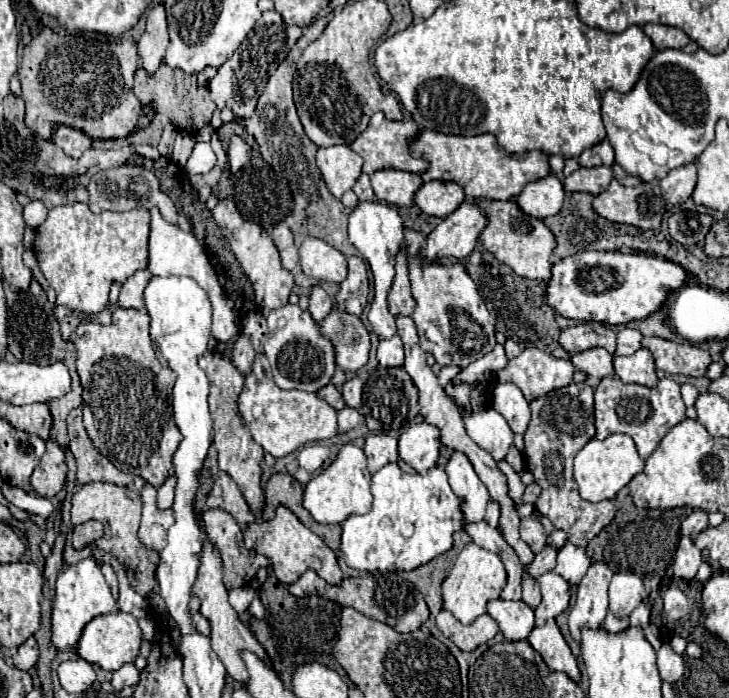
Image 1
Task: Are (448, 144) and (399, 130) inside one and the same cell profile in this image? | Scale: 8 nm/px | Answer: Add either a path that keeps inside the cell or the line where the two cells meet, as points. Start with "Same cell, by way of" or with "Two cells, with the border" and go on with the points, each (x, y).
Two cells, with the border (419, 128), (418, 136), (410, 141), (409, 148), (410, 155), (428, 162), (428, 168), (420, 174)

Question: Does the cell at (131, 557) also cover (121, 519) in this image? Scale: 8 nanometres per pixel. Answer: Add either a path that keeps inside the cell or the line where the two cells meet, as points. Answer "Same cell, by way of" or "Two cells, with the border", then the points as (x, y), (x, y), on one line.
Same cell, by way of (125, 538)

